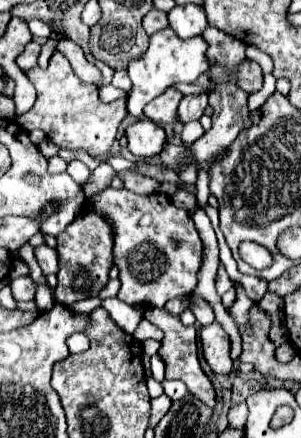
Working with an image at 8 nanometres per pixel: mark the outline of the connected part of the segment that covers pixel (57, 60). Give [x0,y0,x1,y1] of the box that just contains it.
[17,52,127,156]

